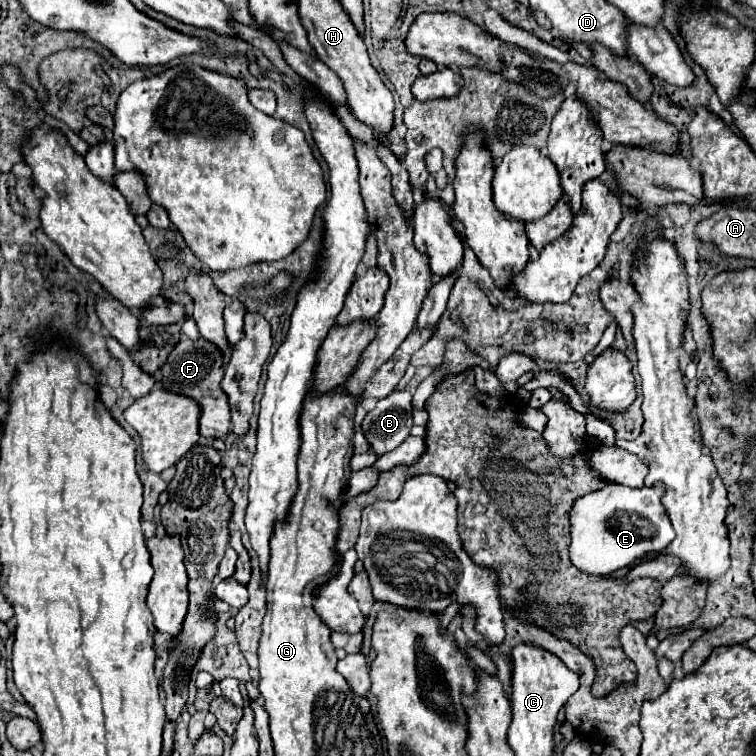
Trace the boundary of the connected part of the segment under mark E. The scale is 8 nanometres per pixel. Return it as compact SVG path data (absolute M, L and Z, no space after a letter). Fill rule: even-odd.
M606 481L606 485L594 493L586 493L574 499L570 507L570 563L590 575L610 575L616 569L636 563L648 551L660 551L674 539L674 527L666 517L662 505L664 485L652 487L628 487L622 483Z

